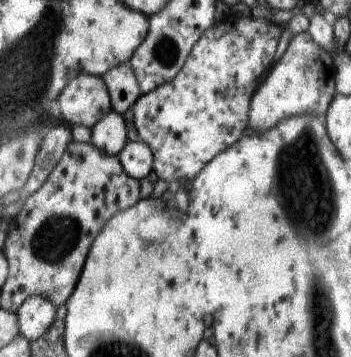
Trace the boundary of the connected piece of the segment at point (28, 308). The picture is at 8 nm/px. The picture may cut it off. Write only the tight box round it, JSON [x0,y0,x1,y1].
[16,296,56,340]

